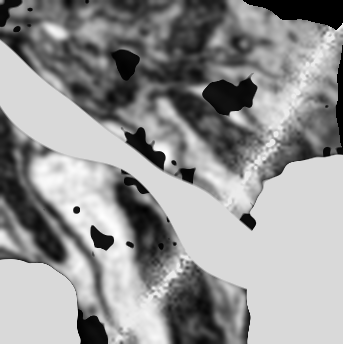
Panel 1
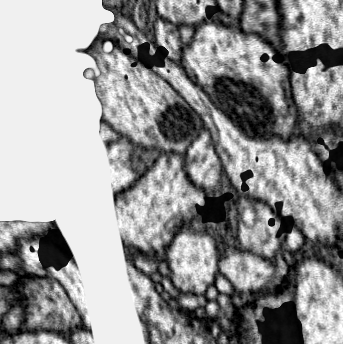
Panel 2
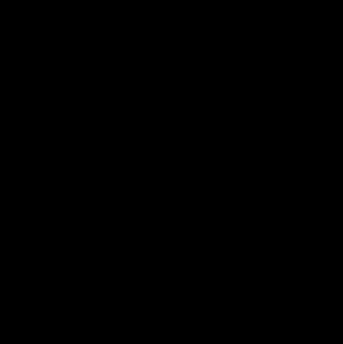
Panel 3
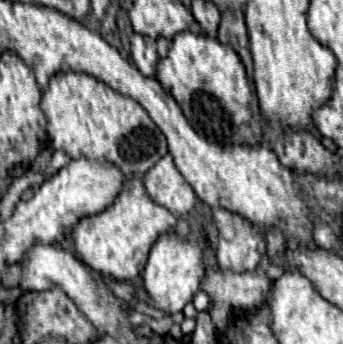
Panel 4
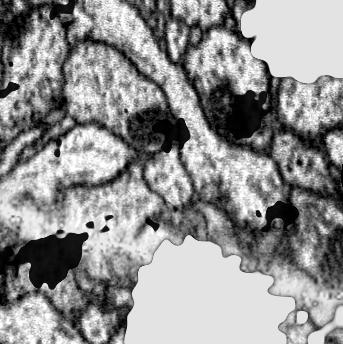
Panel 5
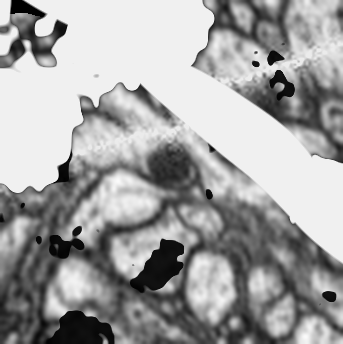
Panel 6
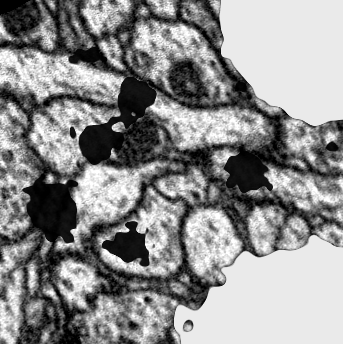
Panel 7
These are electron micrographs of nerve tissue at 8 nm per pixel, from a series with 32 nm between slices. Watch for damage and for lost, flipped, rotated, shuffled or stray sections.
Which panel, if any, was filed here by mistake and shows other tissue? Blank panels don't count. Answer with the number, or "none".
1

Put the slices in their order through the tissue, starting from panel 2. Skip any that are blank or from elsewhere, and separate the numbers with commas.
2, 4, 5, 6, 7

